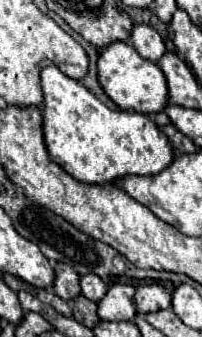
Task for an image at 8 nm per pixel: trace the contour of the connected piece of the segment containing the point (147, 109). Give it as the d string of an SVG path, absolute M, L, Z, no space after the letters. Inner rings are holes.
M113 41L99 53L97 77L99 77L99 85L103 87L103 91L121 109L151 115L151 113L161 111L167 105L167 81L165 81L163 71L155 63L143 59L125 41Z

